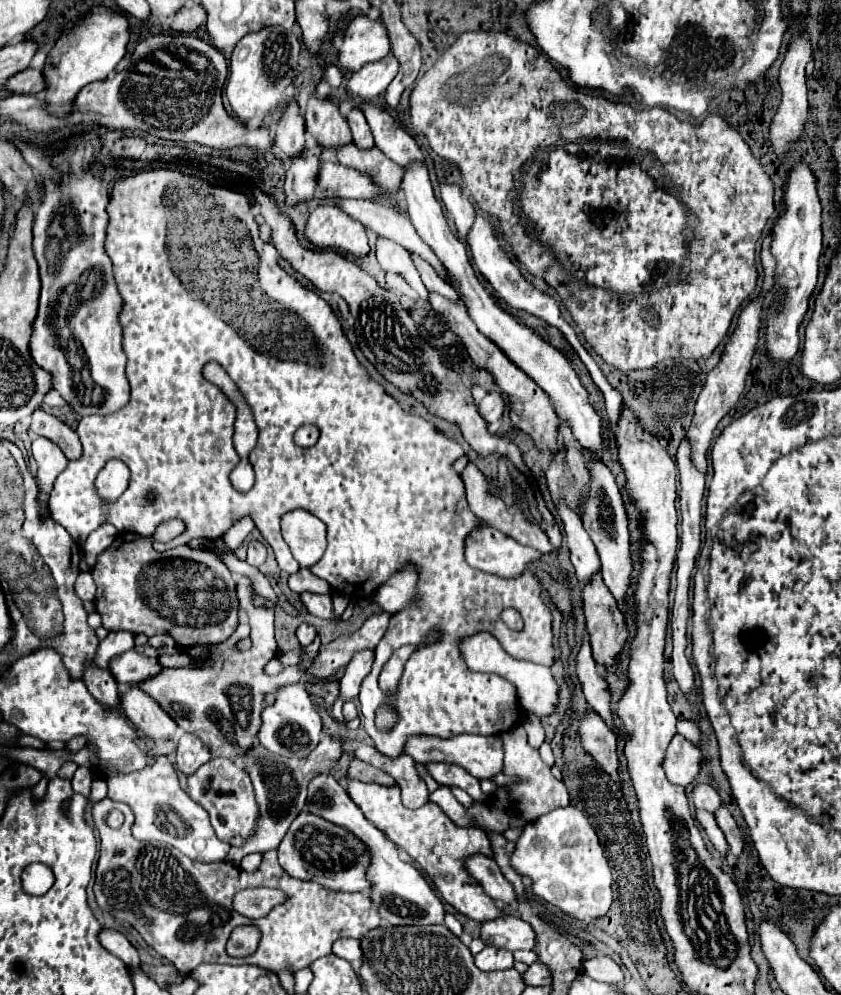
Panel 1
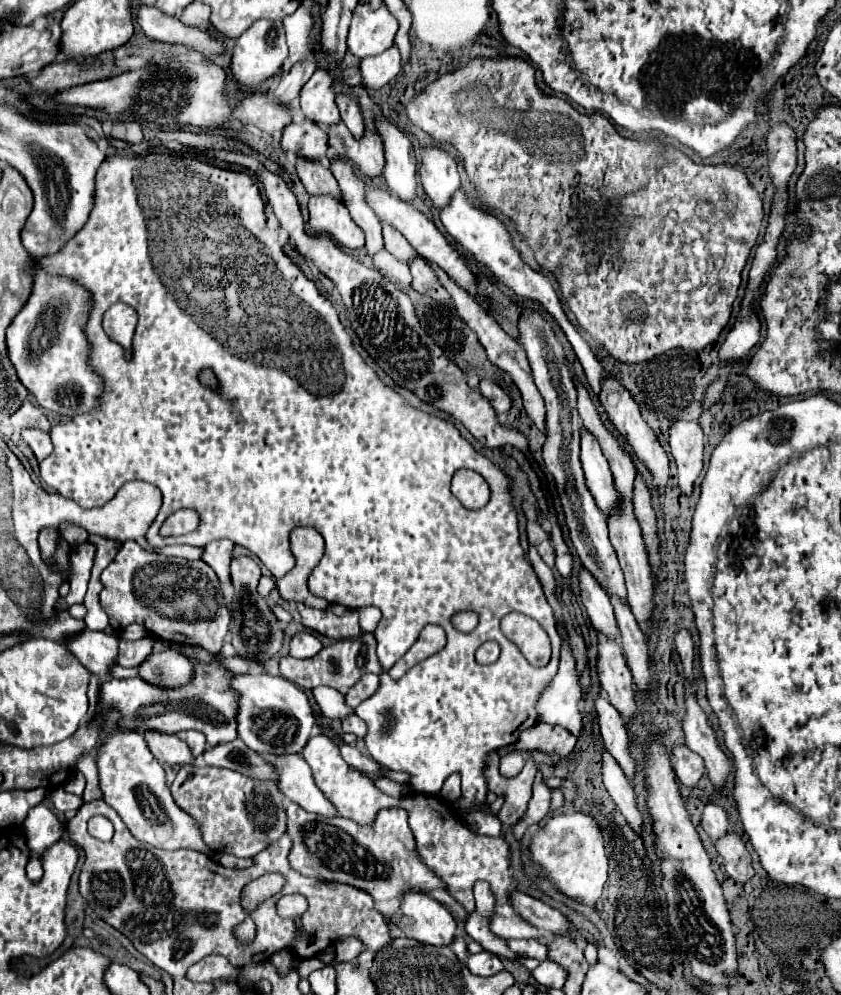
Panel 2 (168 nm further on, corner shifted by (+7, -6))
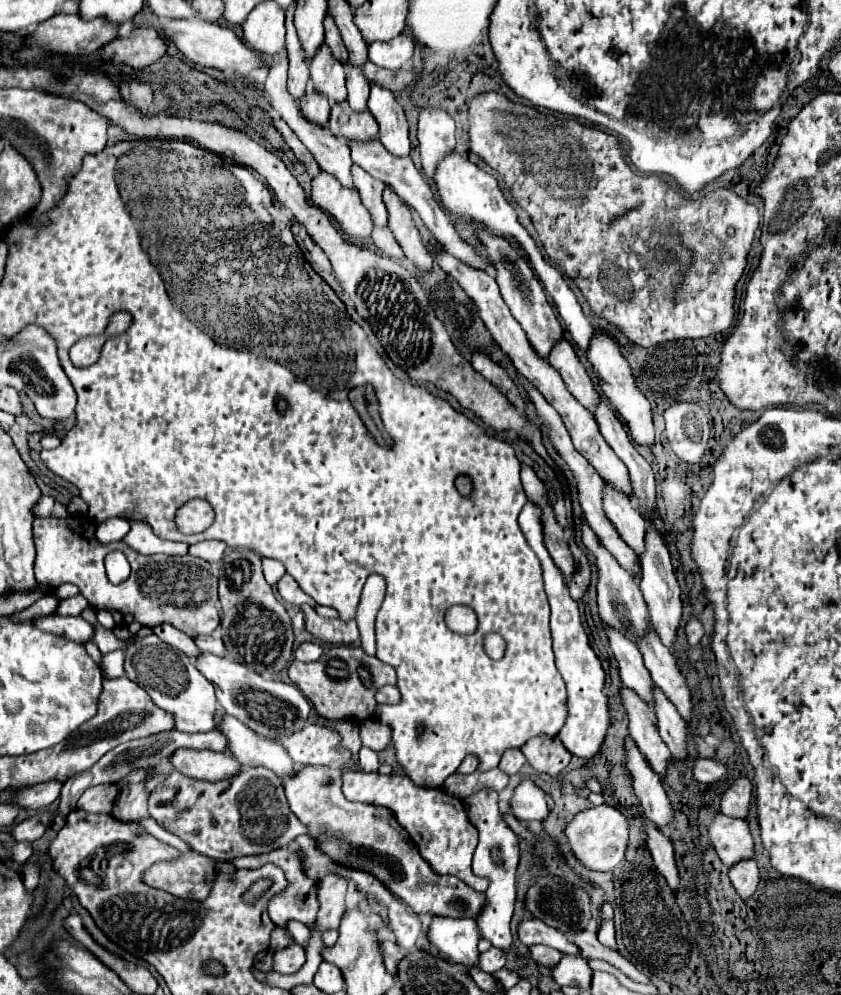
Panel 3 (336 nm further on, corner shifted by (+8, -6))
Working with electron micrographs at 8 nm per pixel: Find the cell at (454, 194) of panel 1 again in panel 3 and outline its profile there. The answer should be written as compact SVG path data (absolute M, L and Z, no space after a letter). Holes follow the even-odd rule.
M422 109L418 119L418 143L422 169L428 179L434 179L438 163L454 151L454 119L442 109Z

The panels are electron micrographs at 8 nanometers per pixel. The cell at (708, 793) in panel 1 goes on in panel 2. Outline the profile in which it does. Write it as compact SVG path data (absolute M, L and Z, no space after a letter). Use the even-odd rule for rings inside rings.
M707 805L703 811L703 819L701 819L701 827L705 829L705 833L711 837L713 843L717 843L717 839L721 839L723 835L727 835L729 831L729 821L727 821L727 813L723 807L719 805Z

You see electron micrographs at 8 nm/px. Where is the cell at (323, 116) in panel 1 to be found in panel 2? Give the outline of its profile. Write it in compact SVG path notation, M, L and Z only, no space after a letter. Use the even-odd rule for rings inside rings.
M317 69L313 77L301 89L301 111L307 119L313 119L323 129L339 123L339 107L335 103L333 77L325 69Z

